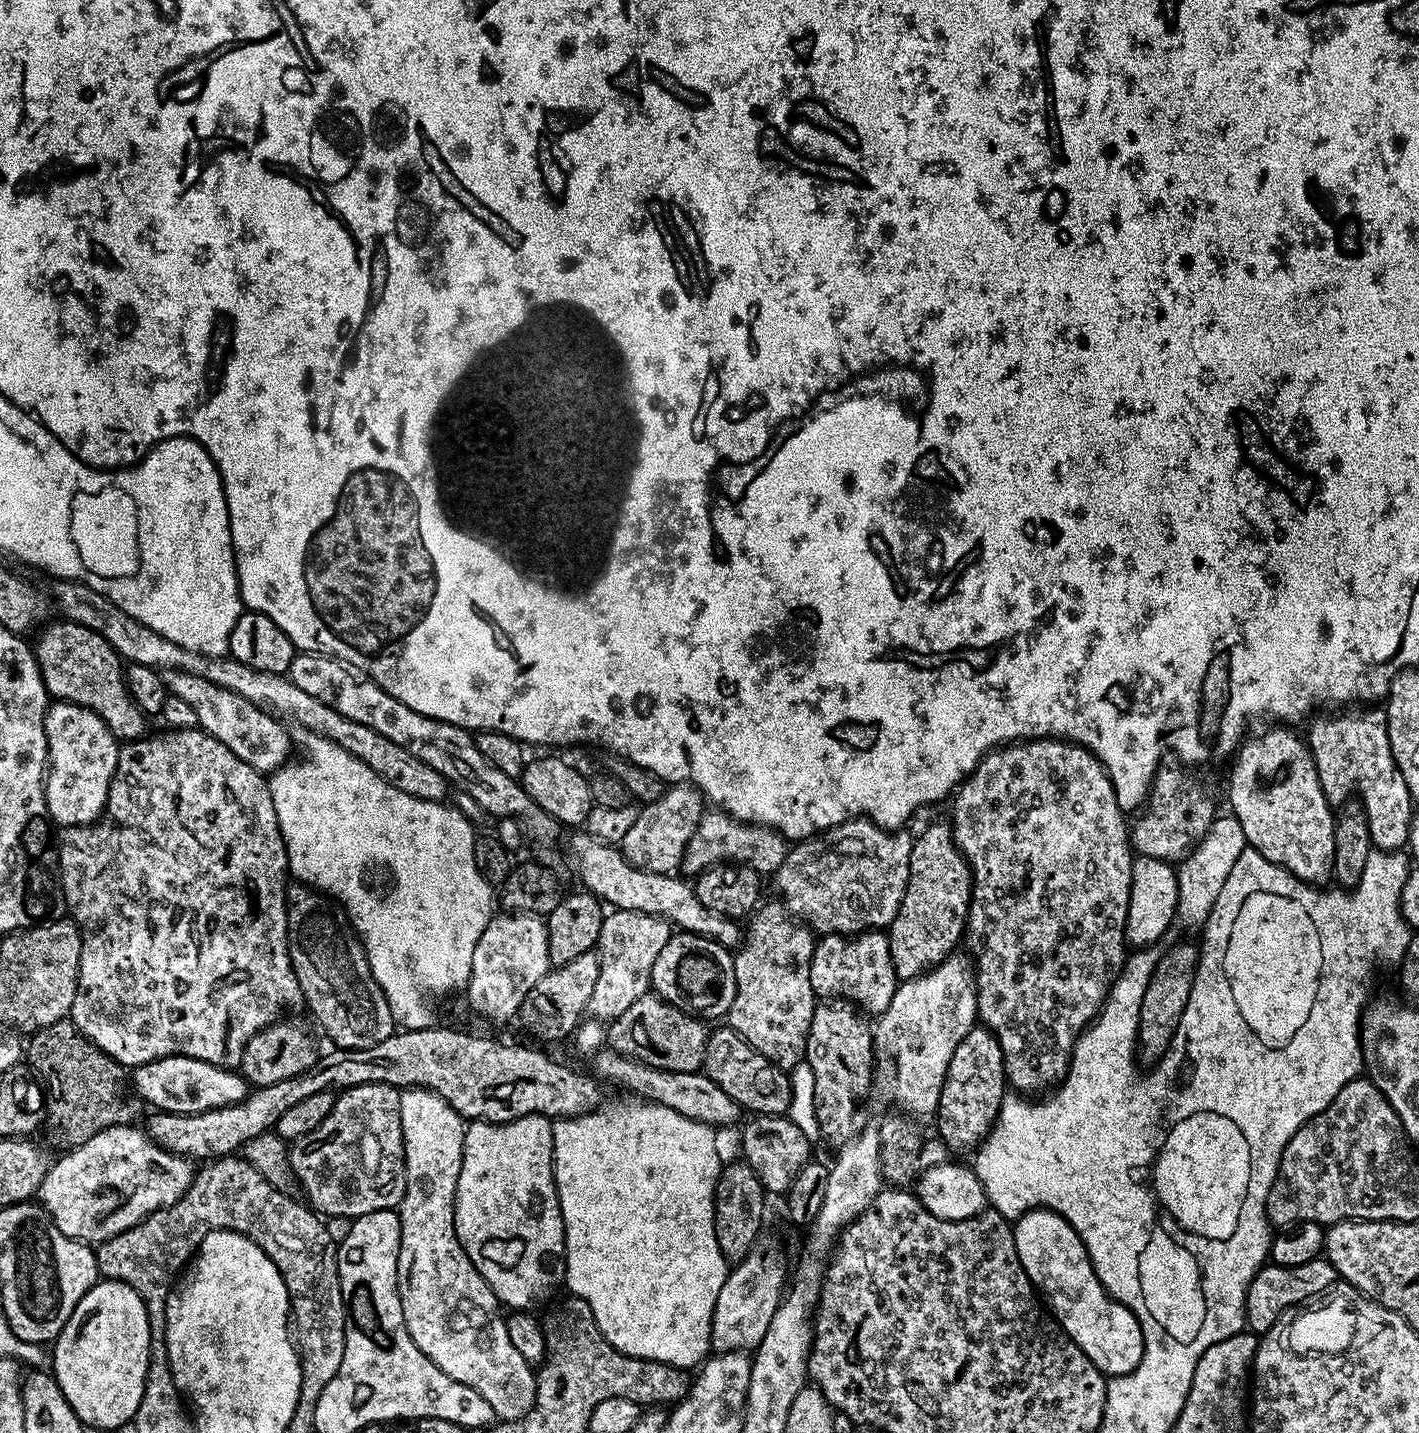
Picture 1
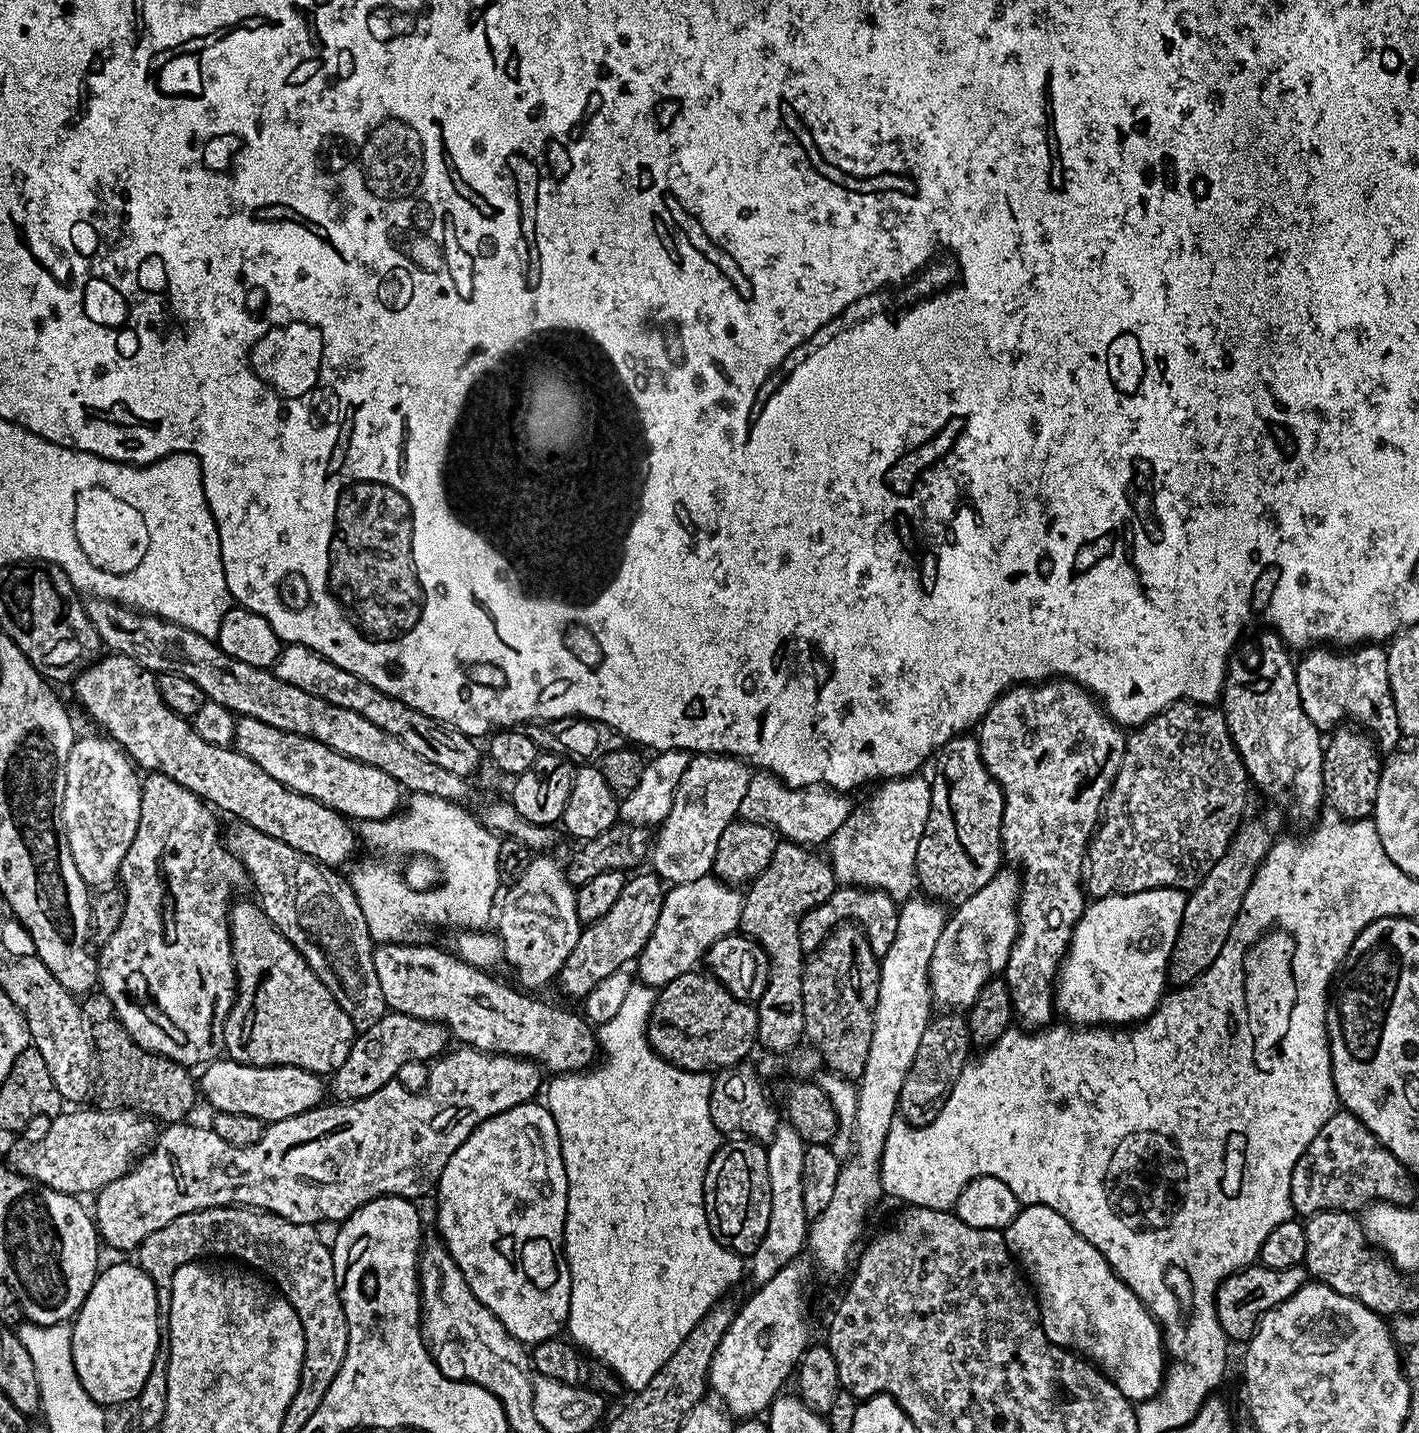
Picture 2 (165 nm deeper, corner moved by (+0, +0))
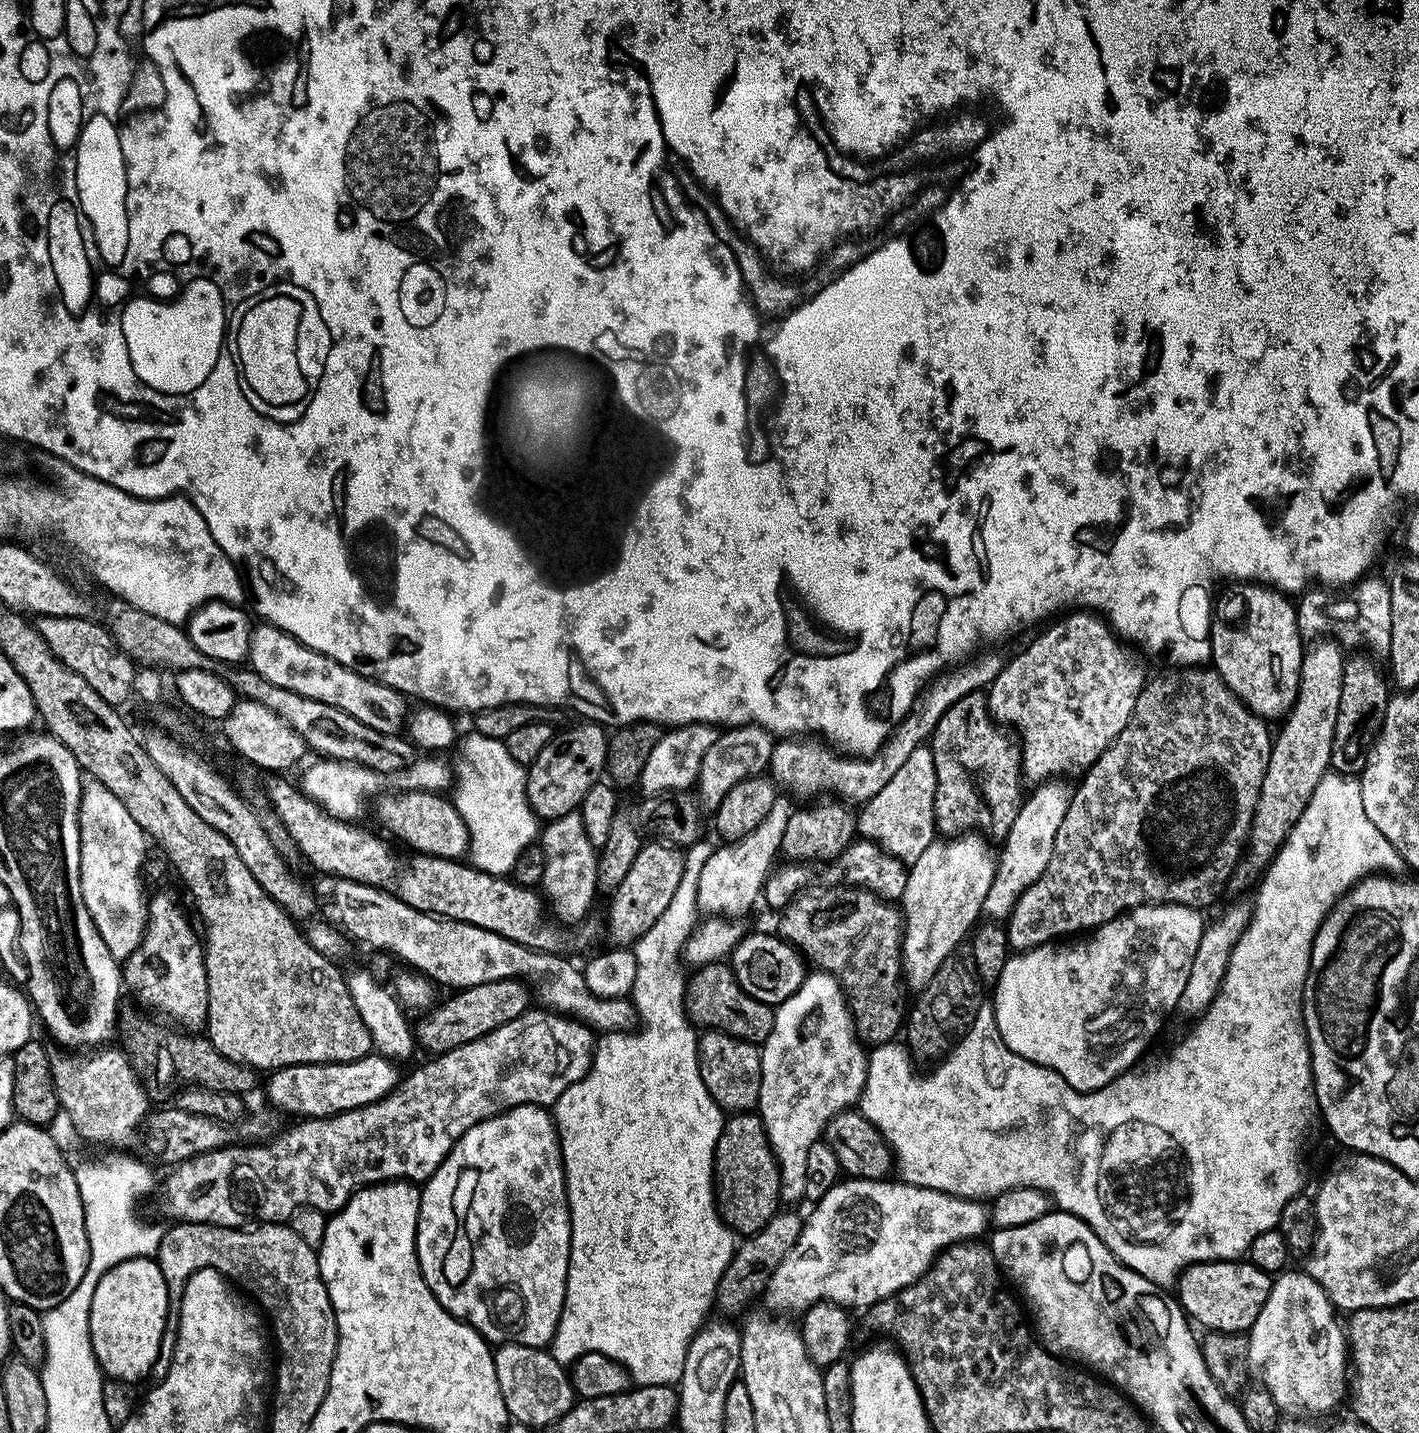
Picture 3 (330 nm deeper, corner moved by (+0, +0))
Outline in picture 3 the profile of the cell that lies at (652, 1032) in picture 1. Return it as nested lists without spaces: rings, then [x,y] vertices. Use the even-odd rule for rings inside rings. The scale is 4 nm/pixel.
[[[727,963],[702,964],[693,972],[696,973],[687,977],[684,989],[684,1010],[689,1021],[704,1030],[719,1030],[737,1036],[739,1040],[763,1045],[774,1026],[773,1005],[758,1002],[758,998],[746,994]]]

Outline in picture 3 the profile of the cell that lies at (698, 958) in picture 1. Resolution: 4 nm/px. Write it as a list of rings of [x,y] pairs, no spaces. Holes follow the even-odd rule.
[[[749,931],[736,943],[730,957],[730,967],[736,981],[758,1002],[777,1005],[782,1003],[790,994],[794,994],[802,986],[806,975],[806,960],[786,940],[779,935],[768,932]]]

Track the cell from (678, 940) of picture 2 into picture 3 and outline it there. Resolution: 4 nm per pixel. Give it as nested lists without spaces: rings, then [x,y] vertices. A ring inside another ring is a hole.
[[[777,795],[766,818],[762,818],[762,822],[758,822],[758,826],[754,826],[754,830],[750,830],[746,838],[713,847],[710,858],[706,858],[706,866],[702,866],[702,874],[698,874],[696,907],[701,913],[708,912],[704,914],[709,917],[740,918],[743,912],[751,910],[752,903],[762,896],[764,881],[770,869],[777,863],[782,834],[786,834],[786,822],[790,822],[790,814],[794,810],[791,802],[793,803],[787,795]]]

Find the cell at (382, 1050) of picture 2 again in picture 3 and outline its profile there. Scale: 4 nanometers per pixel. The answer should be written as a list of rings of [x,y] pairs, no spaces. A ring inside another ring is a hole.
[[[510,979],[453,991],[449,1000],[441,999],[417,1019],[420,1021],[415,1021],[415,1043],[421,1049],[424,1047],[428,1054],[439,1054],[466,1042],[474,1042],[490,1034],[490,1030],[498,1030],[498,1026],[506,1026],[506,1022],[514,1022],[514,1018],[529,1011],[528,990],[529,985],[523,979]]]

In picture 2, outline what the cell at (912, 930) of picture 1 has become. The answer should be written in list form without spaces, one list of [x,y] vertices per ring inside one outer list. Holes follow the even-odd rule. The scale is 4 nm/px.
[[[961,734],[947,740],[939,756],[936,773],[930,776],[932,801],[926,830],[918,842],[916,879],[925,897],[955,906],[978,894],[1001,871],[1004,791],[986,770],[975,735]]]

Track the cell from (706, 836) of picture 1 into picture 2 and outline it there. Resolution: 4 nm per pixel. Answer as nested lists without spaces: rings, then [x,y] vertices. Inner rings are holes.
[[[760,770],[753,775],[746,796],[742,798],[738,816],[746,822],[765,824],[777,837],[785,841],[805,846],[824,846],[834,834],[834,830],[838,830],[838,826],[842,826],[842,822],[846,822],[852,812],[854,804],[848,799],[845,793],[823,786],[789,788],[771,772]]]

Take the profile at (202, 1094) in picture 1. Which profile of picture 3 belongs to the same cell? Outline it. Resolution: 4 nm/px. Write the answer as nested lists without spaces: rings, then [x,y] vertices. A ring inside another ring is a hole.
[[[369,1054],[354,1062],[345,1064],[291,1064],[285,1068],[277,1068],[268,1080],[268,1100],[276,1108],[296,1116],[292,1118],[319,1118],[321,1116],[339,1116],[342,1112],[354,1112],[358,1108],[366,1108],[388,1096],[402,1079],[397,1065],[386,1057]]]

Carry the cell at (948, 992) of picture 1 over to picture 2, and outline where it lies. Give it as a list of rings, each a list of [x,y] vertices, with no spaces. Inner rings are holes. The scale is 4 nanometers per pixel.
[[[1015,871],[997,872],[978,894],[960,901],[955,905],[956,912],[947,917],[944,922],[942,934],[938,934],[938,943],[934,946],[934,958],[930,958],[930,970],[928,971],[928,985],[932,988],[932,998],[937,1005],[944,1010],[967,1010],[978,998],[982,986],[993,979],[997,974],[1003,973],[1008,964],[1010,950],[1016,941],[1016,902],[1020,898],[1020,876]]]

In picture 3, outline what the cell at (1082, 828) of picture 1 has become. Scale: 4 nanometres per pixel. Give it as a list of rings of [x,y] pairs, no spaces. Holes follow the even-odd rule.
[[[1072,610],[1052,623],[1013,660],[1011,657],[1002,674],[998,674],[986,689],[988,709],[996,723],[1009,730],[1020,728],[1022,776],[1031,782],[1060,778],[1065,775],[1063,772],[1072,772],[1075,768],[1087,770],[1111,746],[1114,738],[1122,734],[1126,722],[1130,722],[1130,714],[1134,714],[1134,702],[1138,702],[1138,694],[1146,683],[1145,661],[1112,631],[1107,619],[1088,610]]]

